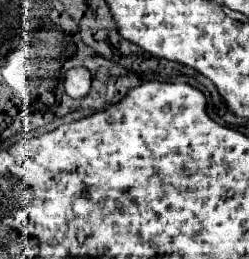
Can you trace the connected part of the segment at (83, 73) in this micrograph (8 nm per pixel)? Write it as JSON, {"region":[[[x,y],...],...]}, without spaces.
{"region":[[[70,68],[64,72],[64,90],[70,98],[82,98],[88,94],[92,76],[86,68]]]}

